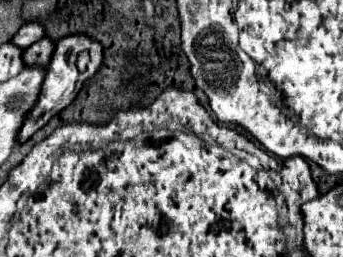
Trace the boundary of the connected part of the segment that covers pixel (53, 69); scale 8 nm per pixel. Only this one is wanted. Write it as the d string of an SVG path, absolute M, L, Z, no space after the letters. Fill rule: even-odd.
M70 34L70 36L64 36L64 38L58 40L54 56L52 56L52 60L48 64L48 72L46 72L44 84L42 84L42 96L38 98L36 108L32 108L30 118L26 118L26 124L22 126L20 142L26 142L36 130L40 130L52 116L56 116L60 110L64 110L78 96L78 92L84 86L84 82L90 80L98 72L98 68L102 64L102 58L104 58L102 50L104 50L102 44L98 40L94 40L92 36L88 36L88 34ZM82 50L90 50L90 62L88 62L88 66L84 70L78 70L76 56Z

